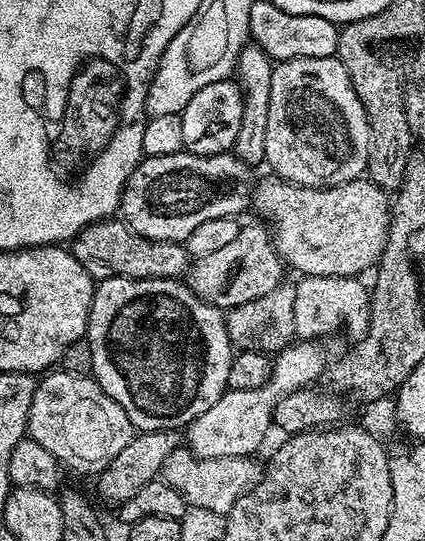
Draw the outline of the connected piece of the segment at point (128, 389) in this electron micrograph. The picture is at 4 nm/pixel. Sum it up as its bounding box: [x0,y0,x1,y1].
[87,278,235,431]

